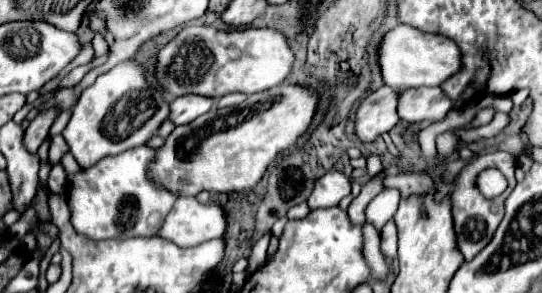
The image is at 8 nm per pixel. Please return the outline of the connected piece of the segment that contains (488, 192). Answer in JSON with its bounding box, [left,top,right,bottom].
[477,168,507,198]

